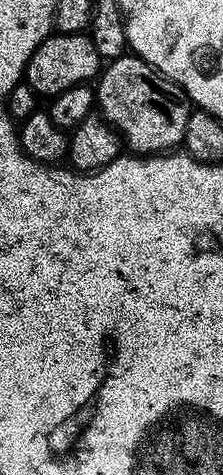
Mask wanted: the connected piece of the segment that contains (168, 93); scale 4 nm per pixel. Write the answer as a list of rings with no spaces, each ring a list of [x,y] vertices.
[[[131,52],[111,59],[101,69],[94,89],[99,113],[120,135],[123,145],[132,149],[129,151],[151,156],[175,151],[183,143],[186,120],[190,120],[194,107],[177,82],[169,80],[146,60]]]

